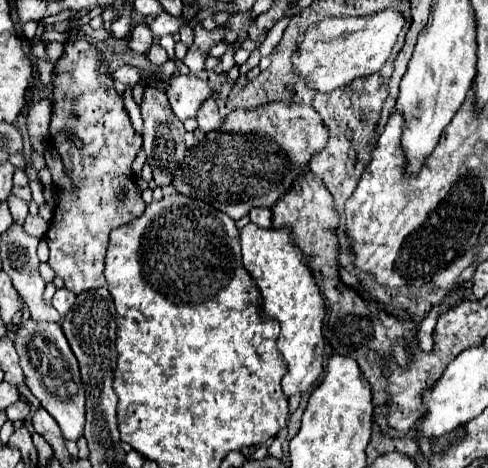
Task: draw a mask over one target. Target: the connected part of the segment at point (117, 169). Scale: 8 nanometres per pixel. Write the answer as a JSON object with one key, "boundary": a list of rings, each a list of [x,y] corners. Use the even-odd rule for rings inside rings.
{"boundary":[[[70,40],[64,42],[64,52],[52,72],[52,84],[54,84],[54,90],[48,98],[52,102],[50,140],[52,140],[52,146],[60,152],[64,172],[72,180],[74,190],[64,190],[56,186],[58,204],[54,208],[54,218],[46,232],[46,242],[50,248],[48,264],[52,266],[56,276],[64,280],[64,288],[72,290],[74,294],[82,294],[86,290],[94,290],[106,284],[104,254],[108,248],[108,236],[112,228],[124,226],[144,212],[146,204],[140,192],[136,190],[136,178],[130,170],[132,160],[136,158],[136,152],[142,146],[142,136],[134,130],[120,94],[114,92],[114,82],[110,76],[110,66],[106,62],[106,56],[96,46],[88,44],[86,40],[76,40],[76,46],[72,46]],[[66,130],[72,136],[78,136],[84,146],[76,148],[70,140],[66,140]],[[118,192],[122,192],[122,200],[116,198]]]}

